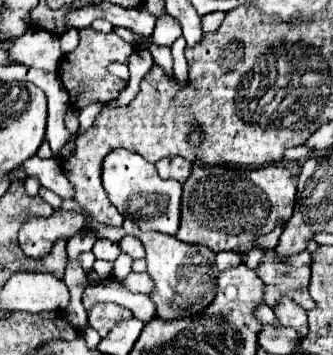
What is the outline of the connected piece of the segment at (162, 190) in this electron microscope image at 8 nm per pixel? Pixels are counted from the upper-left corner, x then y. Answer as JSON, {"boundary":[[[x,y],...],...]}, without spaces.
{"boundary":[[[116,149],[102,161],[102,187],[110,203],[128,219],[132,219],[140,231],[160,231],[176,235],[180,223],[180,195],[182,185],[178,181],[162,181],[156,167],[142,159],[138,153]]]}

